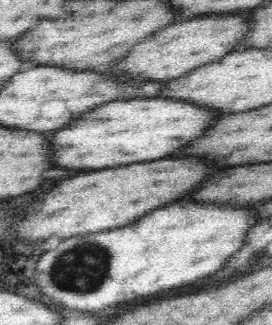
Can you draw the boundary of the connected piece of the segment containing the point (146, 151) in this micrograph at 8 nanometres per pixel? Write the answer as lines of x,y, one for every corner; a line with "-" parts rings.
164,97
108,102
105,106
84,112
76,122
54,134
56,164
64,168
114,168
132,162
154,162
176,154
222,118
222,111
202,108
196,103

